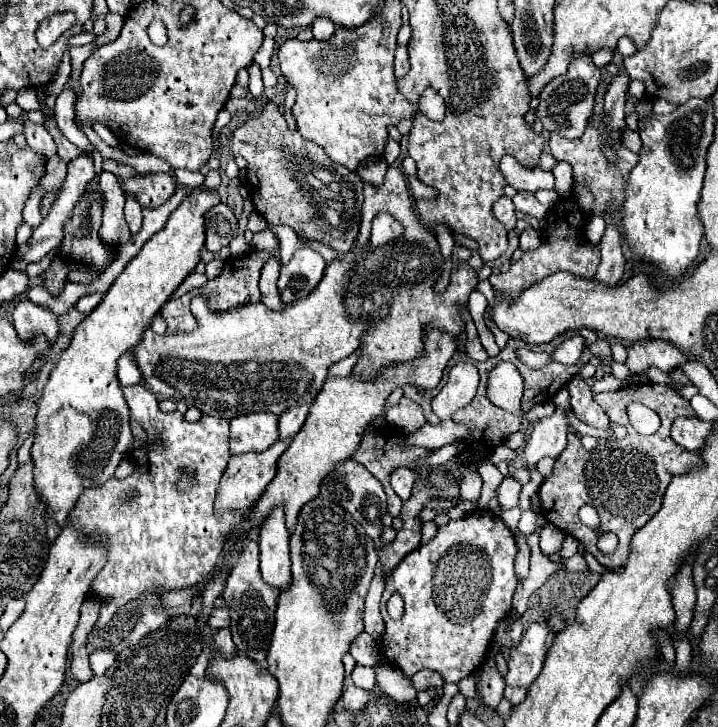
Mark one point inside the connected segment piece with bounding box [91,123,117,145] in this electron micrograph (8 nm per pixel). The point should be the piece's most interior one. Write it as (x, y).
(103, 131)

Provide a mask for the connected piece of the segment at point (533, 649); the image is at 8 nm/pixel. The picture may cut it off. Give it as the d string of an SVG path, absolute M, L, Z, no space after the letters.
M547 621L531 623L521 643L511 649L511 655L507 659L509 671L503 677L505 685L529 687L535 681L535 677L541 673L541 667L547 655L547 641L551 633L553 629L547 625Z

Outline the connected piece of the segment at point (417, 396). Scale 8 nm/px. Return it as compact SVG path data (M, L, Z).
M405 387L405 397L417 401L421 407L423 407L423 413L427 417L427 423L439 423L439 417L433 413L431 409L431 399L435 397L435 393L439 391L441 387L437 389L427 389L427 391L415 391L415 387Z

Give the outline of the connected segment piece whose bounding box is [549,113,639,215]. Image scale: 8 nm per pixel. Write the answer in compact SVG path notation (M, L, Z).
M603 113L601 115L591 115L591 123L589 123L589 127L587 127L587 131L585 131L585 135L581 139L569 141L569 139L563 139L561 135L551 135L551 139L549 139L549 149L551 149L553 157L561 159L561 161L567 161L573 167L573 177L577 181L587 183L587 187L593 191L593 195L595 195L593 213L595 215L605 215L607 211L619 211L619 207L623 205L623 191L625 191L625 185L627 185L627 175L631 173L631 169L639 161L639 155L631 153L621 143L615 145L615 151L619 155L617 163L609 163L601 155L599 143L605 137L605 127L603 127L601 119L603 119Z

